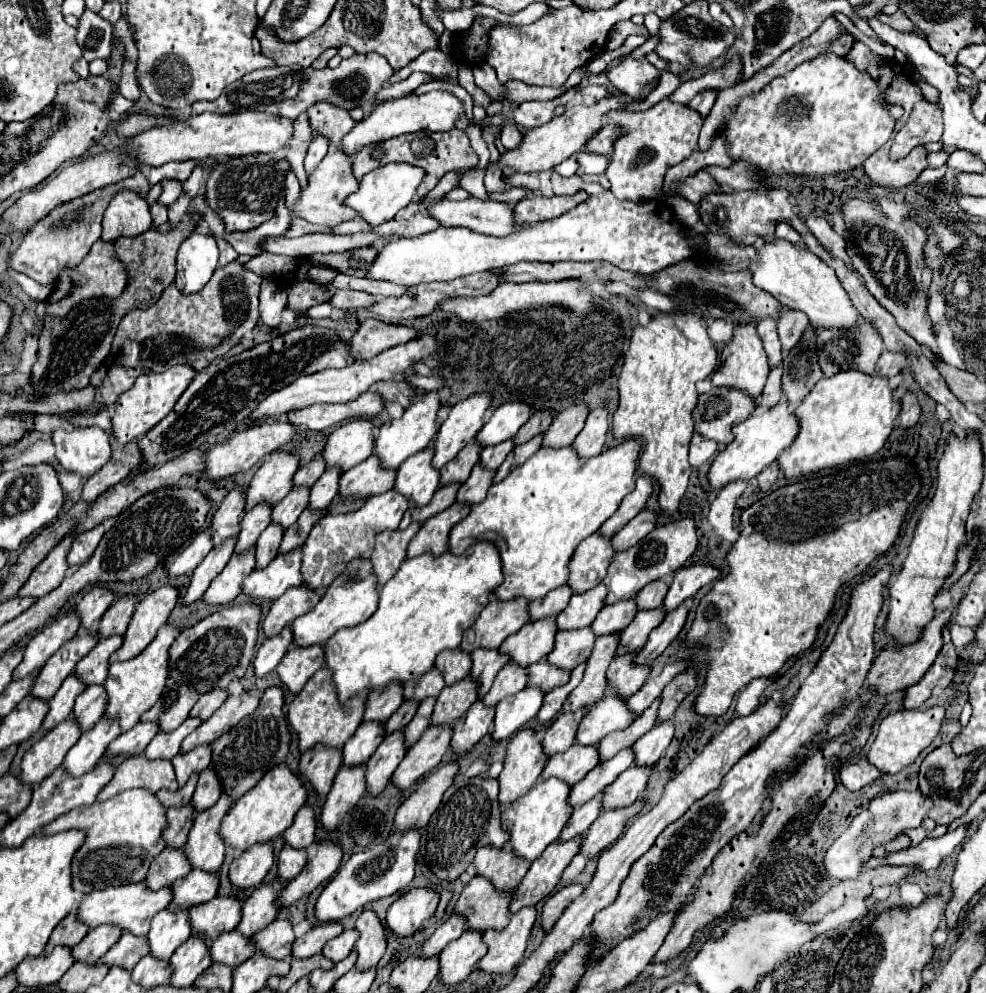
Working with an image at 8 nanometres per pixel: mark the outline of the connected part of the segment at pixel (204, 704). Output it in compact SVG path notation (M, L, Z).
M210 690L200 696L200 700L190 710L190 716L200 716L202 720L210 718L216 708L222 706L224 698L228 698L228 690Z

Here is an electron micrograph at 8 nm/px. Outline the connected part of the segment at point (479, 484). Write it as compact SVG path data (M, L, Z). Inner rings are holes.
M476 464L472 468L472 474L470 478L460 486L458 490L458 502L468 502L468 504L480 504L484 498L486 498L486 492L488 488L492 486L492 480L494 480L494 470L488 470L480 464Z

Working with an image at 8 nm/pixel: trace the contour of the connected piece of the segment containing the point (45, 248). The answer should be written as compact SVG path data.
M140 170L134 176L124 178L124 182L116 182L112 186L104 186L100 190L94 190L92 194L86 194L84 198L76 198L76 202L60 204L44 220L36 222L30 228L30 232L26 234L18 252L14 252L10 256L10 266L16 272L30 276L32 280L36 280L42 286L52 284L56 280L56 276L60 274L60 270L64 270L68 266L76 266L76 262L82 262L82 258L88 254L90 246L96 240L100 240L100 222L102 222L104 210L108 208L108 202L122 190L132 190L138 196L146 198L150 192L146 170Z

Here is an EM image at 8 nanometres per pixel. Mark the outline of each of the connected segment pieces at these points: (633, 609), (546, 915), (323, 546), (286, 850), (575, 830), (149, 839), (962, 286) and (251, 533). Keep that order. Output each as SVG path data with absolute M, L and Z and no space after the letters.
M630 598L630 600L620 600L620 602L614 602L610 606L604 606L598 614L598 618L594 620L592 624L592 630L602 636L602 634L612 634L612 632L620 632L624 630L636 616L638 612L638 606L636 606L636 600Z
M570 884L560 888L558 892L554 892L544 908L542 908L542 928L548 932L552 928L552 924L562 916L562 912L566 910L566 906L582 892L582 884Z
M388 490L384 494L376 494L372 496L360 510L350 512L350 514L326 514L310 532L306 544L302 546L302 576L304 576L304 584L310 586L312 590L320 590L320 588L328 588L330 582L336 578L336 574L340 574L340 570L344 570L344 566L352 560L352 558L362 558L368 556L370 552L370 540L390 528L396 530L404 512L408 510L410 502L398 492L398 490Z
M284 846L280 856L278 856L278 876L286 882L290 882L292 878L296 878L302 868L306 866L308 854L304 848L292 848L292 846Z
M602 792L596 794L596 798L592 798L584 806L574 810L572 818L568 820L568 824L564 826L564 830L560 834L560 840L570 840L578 834L584 834L592 826L592 822L600 816L600 810L602 810Z
M132 788L116 794L106 802L94 802L90 806L70 810L68 814L44 826L44 834L72 828L86 832L86 842L80 846L72 860L72 886L76 892L88 894L108 886L142 882L152 860L166 848L162 840L166 826L166 808L160 804L156 794L146 788Z
M960 274L958 280L952 284L952 296L954 298L966 298L970 294L970 280L966 274Z
M260 502L258 506L254 506L244 514L236 542L236 552L244 552L246 548L256 544L260 532L270 524L270 514L272 514L272 506L268 506L268 502Z

